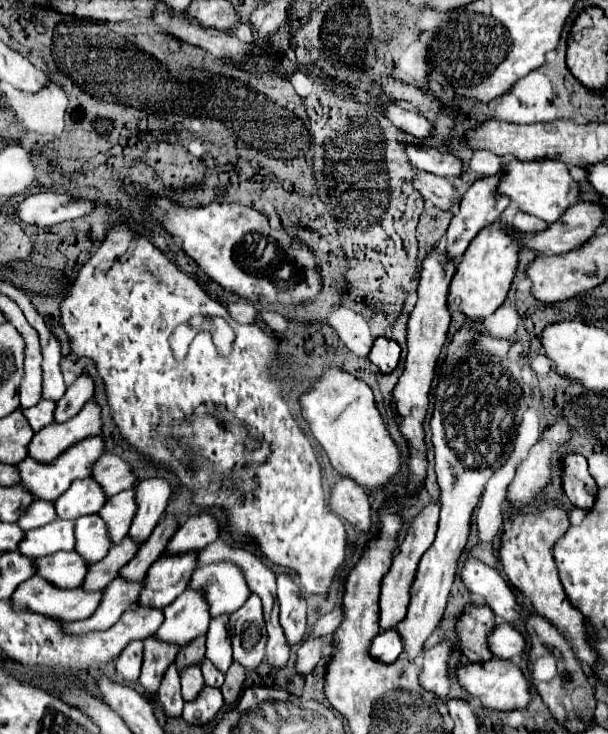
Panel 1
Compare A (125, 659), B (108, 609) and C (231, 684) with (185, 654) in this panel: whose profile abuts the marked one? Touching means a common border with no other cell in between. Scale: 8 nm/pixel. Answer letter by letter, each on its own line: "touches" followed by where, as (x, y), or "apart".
A: apart
B: apart
C: apart

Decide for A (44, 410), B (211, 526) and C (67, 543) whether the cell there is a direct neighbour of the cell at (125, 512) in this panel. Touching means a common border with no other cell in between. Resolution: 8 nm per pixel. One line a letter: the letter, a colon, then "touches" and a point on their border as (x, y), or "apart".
A: apart
B: apart
C: apart

